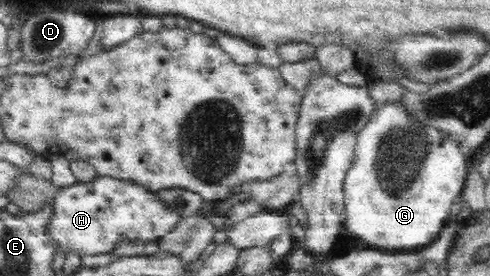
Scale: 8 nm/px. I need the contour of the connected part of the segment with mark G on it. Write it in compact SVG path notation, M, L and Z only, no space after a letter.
M383 105L370 123L358 133L355 154L342 180L341 227L364 241L370 250L396 251L432 245L450 217L454 199L460 197L467 179L466 158L434 129L422 133L409 125L403 111L395 105Z

